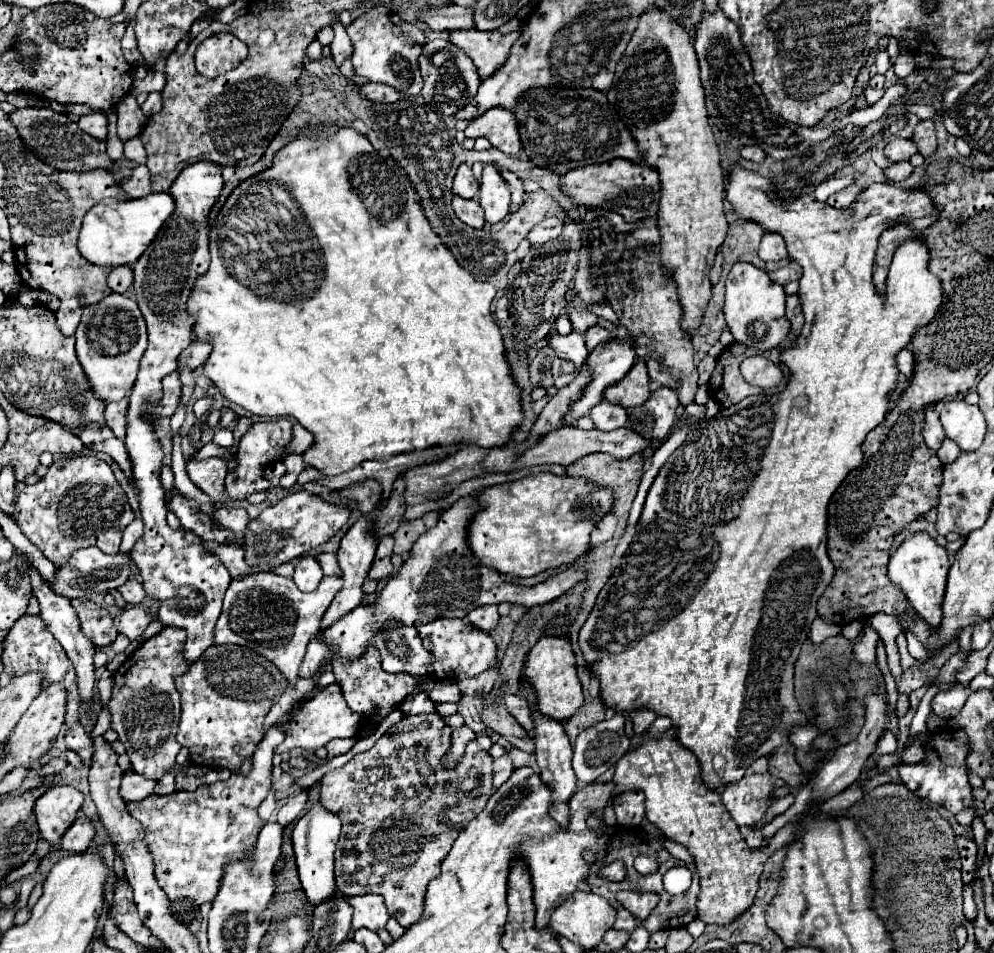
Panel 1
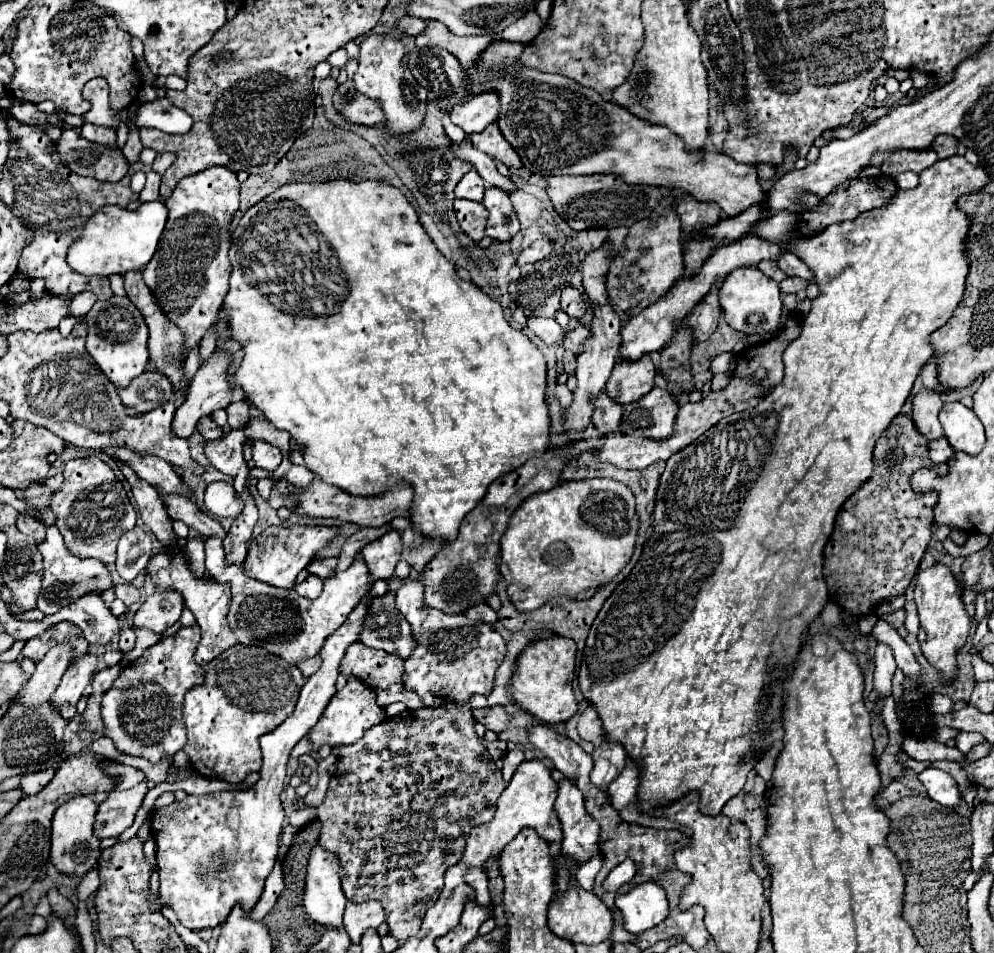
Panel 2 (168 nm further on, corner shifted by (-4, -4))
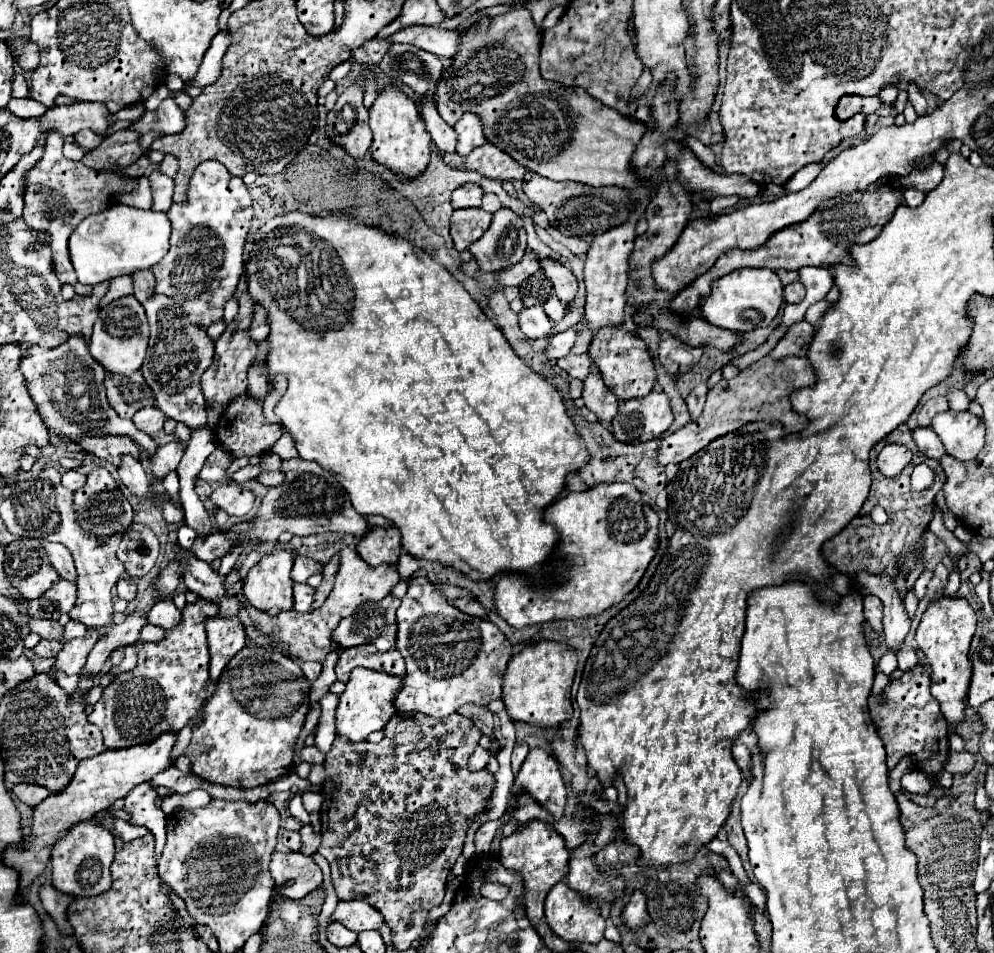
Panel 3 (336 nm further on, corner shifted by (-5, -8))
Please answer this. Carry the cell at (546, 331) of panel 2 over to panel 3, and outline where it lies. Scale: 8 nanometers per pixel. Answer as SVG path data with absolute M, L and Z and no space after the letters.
M533 306L533 308L527 308L525 312L521 312L519 326L521 326L523 334L531 340L547 338L551 334L551 328L553 328L551 320L543 312L543 306Z

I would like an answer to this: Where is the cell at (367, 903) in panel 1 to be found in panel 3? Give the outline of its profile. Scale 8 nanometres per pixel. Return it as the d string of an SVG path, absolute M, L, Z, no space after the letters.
M363 900L339 902L333 912L333 918L357 934L365 930L379 930L379 926L385 922L381 912Z

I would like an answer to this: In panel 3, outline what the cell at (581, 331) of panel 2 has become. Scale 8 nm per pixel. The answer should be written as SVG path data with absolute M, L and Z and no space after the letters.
M565 330L565 332L559 332L557 336L553 336L553 340L547 346L547 358L561 358L561 356L569 354L577 336L579 336L577 330Z

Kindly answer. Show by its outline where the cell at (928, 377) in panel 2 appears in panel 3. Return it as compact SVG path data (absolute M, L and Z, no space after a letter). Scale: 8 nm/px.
M949 388L945 398L947 398L951 410L967 410L967 406L969 406L967 394L963 390L959 390L959 388Z

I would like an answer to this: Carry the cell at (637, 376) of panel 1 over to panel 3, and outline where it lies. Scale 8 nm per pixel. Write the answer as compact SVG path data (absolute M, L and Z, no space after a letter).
M617 328L617 332L599 332L599 336L595 336L591 340L589 354L591 354L593 362L597 364L597 368L601 370L601 376L603 376L607 388L611 388L611 392L623 402L647 396L657 380L657 374L653 368L653 358L647 350L645 342L641 338L625 332L623 328Z

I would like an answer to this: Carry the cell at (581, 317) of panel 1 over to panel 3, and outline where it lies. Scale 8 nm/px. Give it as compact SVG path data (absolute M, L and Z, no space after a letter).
M543 260L543 270L547 278L553 282L553 292L563 304L571 304L577 294L577 280L569 268L565 268L561 262L555 260Z

